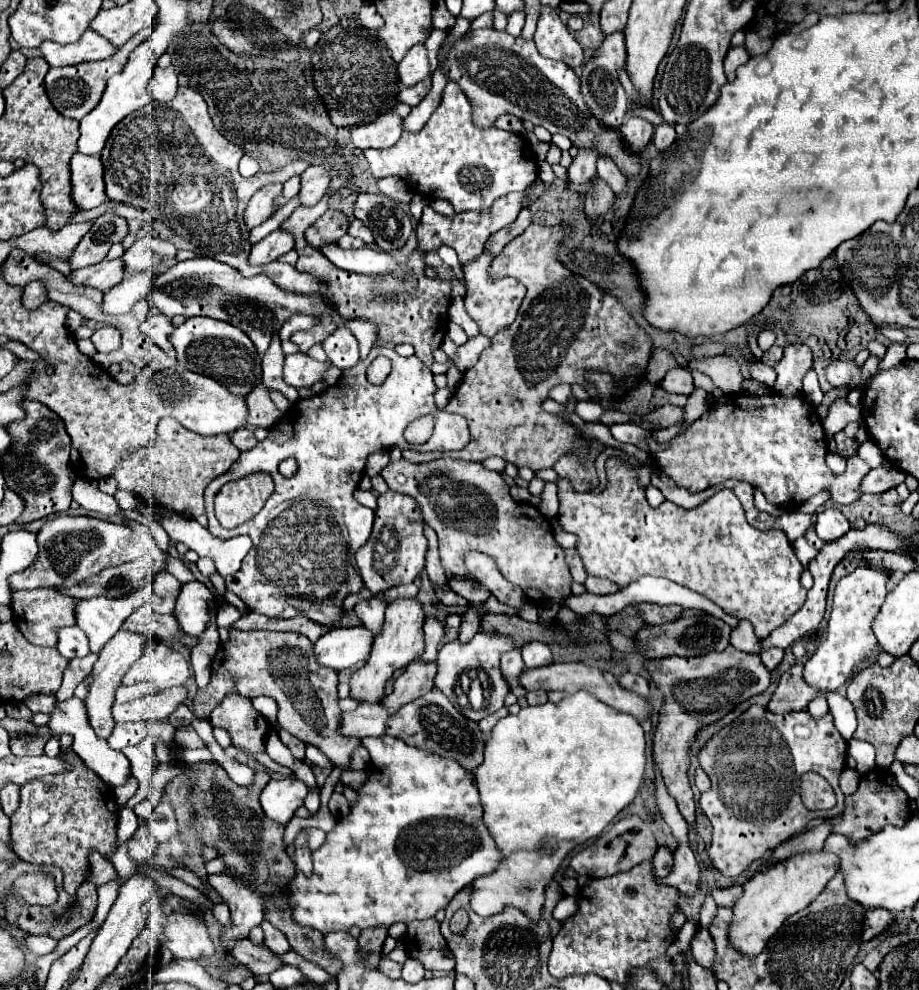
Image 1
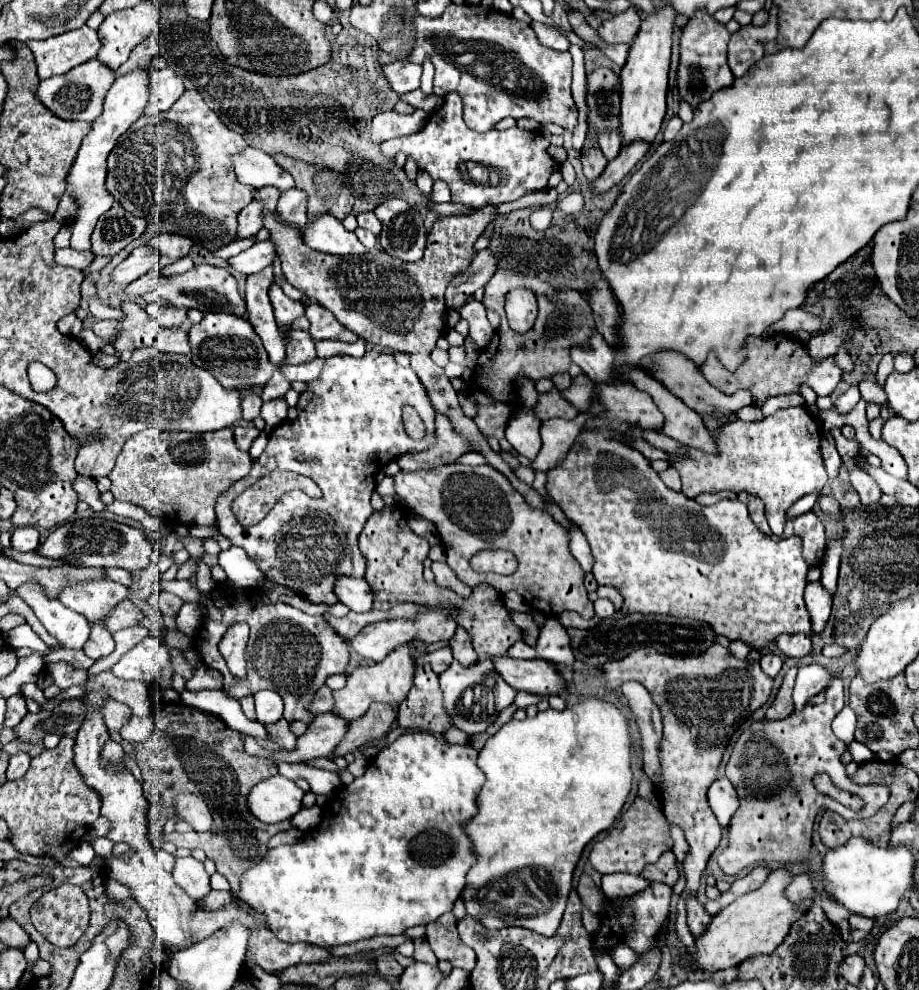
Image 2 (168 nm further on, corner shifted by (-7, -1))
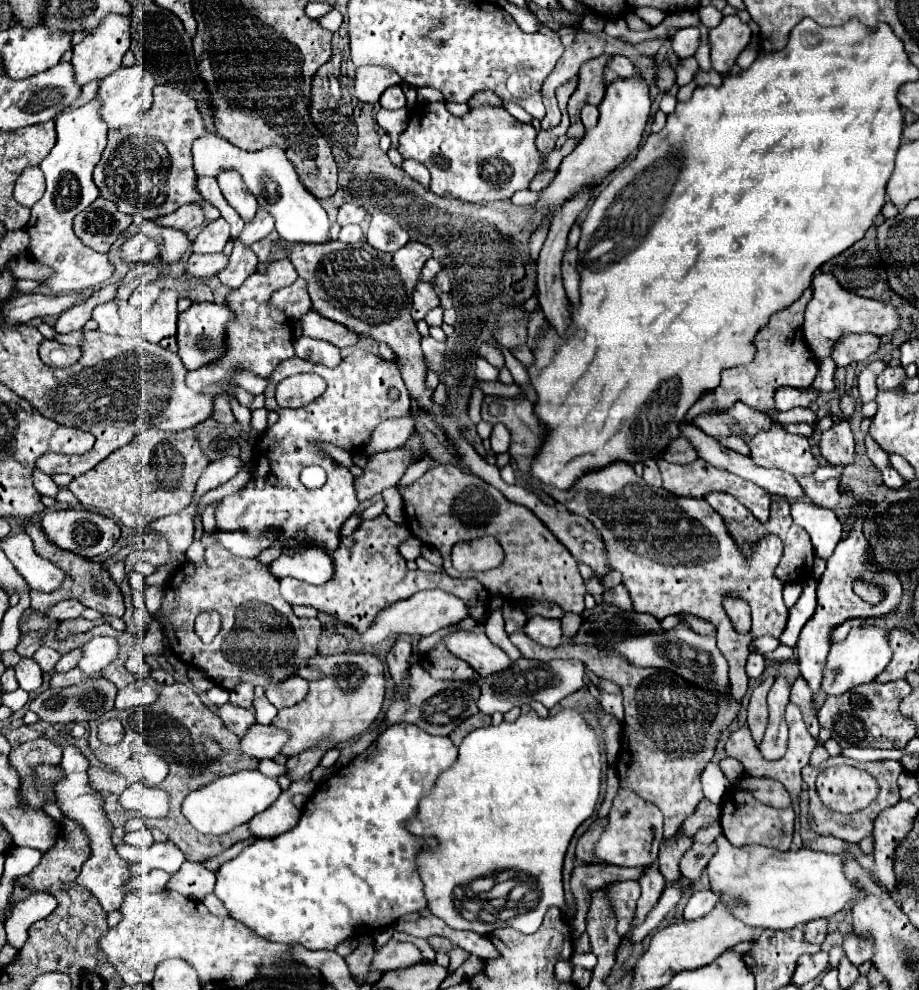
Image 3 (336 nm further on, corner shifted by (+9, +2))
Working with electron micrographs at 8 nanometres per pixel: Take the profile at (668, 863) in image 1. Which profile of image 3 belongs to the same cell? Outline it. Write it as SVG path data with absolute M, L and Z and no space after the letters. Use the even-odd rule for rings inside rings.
M582 864L574 868L570 880L570 888L577 904L577 913L571 923L573 938L580 937L586 931L586 916L594 890L600 890L606 884L618 880L640 880L640 876L648 868L650 866L624 868L624 866L602 866L602 864Z

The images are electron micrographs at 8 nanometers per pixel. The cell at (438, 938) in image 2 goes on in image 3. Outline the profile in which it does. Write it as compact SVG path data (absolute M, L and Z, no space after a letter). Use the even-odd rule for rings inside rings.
M428 936L426 938L428 940L428 944L436 950L436 952L444 952L444 954L452 954L452 950L456 948L456 946L452 946L452 942L448 940L448 938L442 938L442 936Z

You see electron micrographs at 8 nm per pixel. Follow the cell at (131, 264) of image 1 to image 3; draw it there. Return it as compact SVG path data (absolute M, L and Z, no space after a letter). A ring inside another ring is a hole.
M190 204L190 206L180 208L180 212L174 212L172 216L156 220L156 224L162 226L162 228L182 230L184 234L188 234L190 230L194 230L194 228L198 228L198 226L204 224L204 214L200 212L200 206Z

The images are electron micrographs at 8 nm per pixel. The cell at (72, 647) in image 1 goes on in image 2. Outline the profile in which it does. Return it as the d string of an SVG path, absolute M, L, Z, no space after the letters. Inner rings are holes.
M26 583L24 587L16 587L10 597L20 597L34 611L40 623L54 635L62 647L82 649L88 641L90 627L84 615L64 607L58 599L48 597L38 583Z

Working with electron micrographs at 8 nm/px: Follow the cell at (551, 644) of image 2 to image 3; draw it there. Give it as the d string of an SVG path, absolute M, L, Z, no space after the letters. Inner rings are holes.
M532 616L532 618L528 618L524 632L534 642L538 642L540 646L546 646L546 648L556 648L562 642L560 620L550 620L544 616Z

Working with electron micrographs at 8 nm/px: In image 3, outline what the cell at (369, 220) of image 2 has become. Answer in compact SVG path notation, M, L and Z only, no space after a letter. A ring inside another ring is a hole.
M344 204L340 206L340 212L338 212L338 224L340 226L346 226L346 224L360 224L366 216L366 210L360 208L360 206L354 206L354 204Z

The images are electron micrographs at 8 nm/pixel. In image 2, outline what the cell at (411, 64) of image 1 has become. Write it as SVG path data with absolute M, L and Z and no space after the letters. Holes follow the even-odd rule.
M396 61L390 65L382 67L386 81L390 83L390 89L398 95L402 93L410 93L414 89L420 87L420 75L422 75L422 67L416 63L408 63L408 61Z

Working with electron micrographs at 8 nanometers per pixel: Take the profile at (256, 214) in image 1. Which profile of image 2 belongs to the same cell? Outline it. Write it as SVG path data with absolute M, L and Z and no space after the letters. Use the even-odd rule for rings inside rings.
M252 201L250 205L246 205L240 215L238 215L238 229L236 229L236 239L246 239L246 237L254 237L260 229L262 229L262 217L260 217L260 209L262 205L256 201Z

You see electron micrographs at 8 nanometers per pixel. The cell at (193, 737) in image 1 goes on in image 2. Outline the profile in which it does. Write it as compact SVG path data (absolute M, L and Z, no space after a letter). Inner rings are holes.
M316 715L316 719L308 725L306 733L296 737L296 749L294 751L268 751L260 747L257 741L247 736L244 742L244 750L249 755L268 757L282 763L302 763L316 757L326 757L334 751L334 747L342 741L342 737L348 731L348 721L336 717L336 715Z

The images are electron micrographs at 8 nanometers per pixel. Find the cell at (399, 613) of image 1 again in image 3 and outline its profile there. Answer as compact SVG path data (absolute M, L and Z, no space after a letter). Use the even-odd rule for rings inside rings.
M336 654L336 656L316 656L312 660L314 668L324 672L324 678L318 682L310 682L310 690L306 698L278 712L274 718L274 726L284 728L292 734L288 748L284 748L286 756L294 756L304 752L304 748L316 746L320 740L340 740L346 742L352 736L366 732L378 718L386 692L384 664L380 658L370 658L370 654Z

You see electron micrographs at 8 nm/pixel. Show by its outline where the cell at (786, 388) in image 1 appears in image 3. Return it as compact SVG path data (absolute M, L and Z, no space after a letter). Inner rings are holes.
M818 274L812 280L814 298L806 308L806 322L804 322L804 340L816 358L828 358L838 338L846 334L876 334L884 336L898 328L898 314L894 312L892 304L880 304L876 300L864 300L844 292L840 284L836 284L834 276Z

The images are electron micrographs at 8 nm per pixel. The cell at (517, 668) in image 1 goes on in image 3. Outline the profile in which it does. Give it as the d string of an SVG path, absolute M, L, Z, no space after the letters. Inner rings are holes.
M500 608L492 610L492 614L488 616L484 628L486 628L486 636L490 638L492 644L500 646L514 662L520 658L520 650L510 642L508 634L506 634L506 630L504 630L504 618L502 618L502 610L500 610Z

